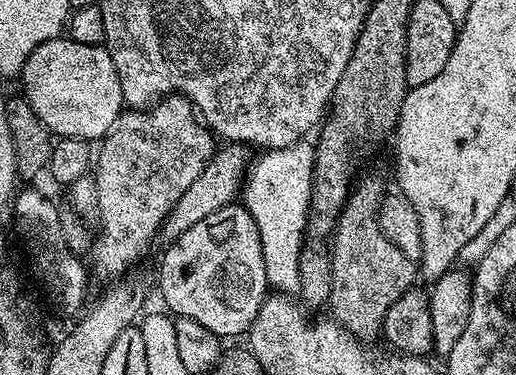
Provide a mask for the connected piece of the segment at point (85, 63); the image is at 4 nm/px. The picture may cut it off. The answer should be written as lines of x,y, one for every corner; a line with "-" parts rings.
70,38
41,42
41,46
29,54
21,73
22,80
21,94
29,106
33,106
33,114
37,114
46,128
59,138
68,136
88,142
102,141
119,115
125,111
121,78
117,78
117,66
113,66
113,58
103,44
82,44

